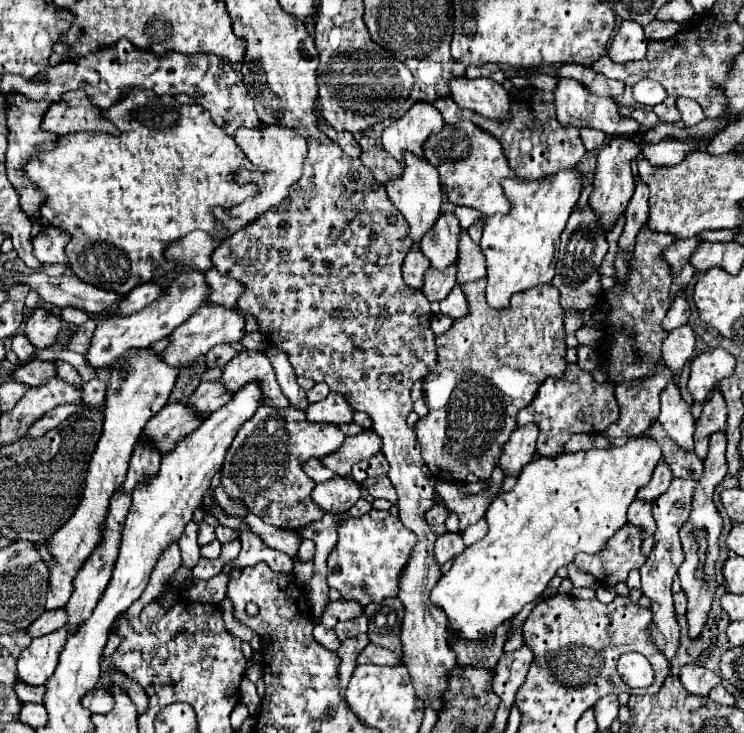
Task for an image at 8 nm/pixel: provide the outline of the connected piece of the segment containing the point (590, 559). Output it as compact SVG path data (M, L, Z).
M625 524L613 538L607 542L603 554L577 554L575 566L587 574L593 574L605 586L615 586L627 580L631 570L639 570L645 564L641 554L643 528Z

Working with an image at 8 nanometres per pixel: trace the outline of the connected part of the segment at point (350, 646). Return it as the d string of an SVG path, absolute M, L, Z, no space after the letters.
M359 634L355 638L349 638L341 644L341 648L337 650L337 656L341 658L341 664L339 664L339 682L341 682L341 698L345 698L345 690L347 690L347 684L351 680L351 674L357 666L357 654L369 644L367 640L367 634Z

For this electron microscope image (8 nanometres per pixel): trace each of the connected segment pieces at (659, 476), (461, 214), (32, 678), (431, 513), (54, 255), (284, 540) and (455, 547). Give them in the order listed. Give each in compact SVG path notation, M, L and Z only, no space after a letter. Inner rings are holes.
M661 458L661 460L657 462L657 466L655 466L655 472L653 472L651 482L649 482L647 486L643 486L643 490L639 490L637 498L653 502L653 500L655 500L659 494L663 494L663 492L669 488L671 480L673 480L671 468L669 468L669 466L667 466L667 462Z
M455 208L455 214L457 214L457 218L461 218L459 222L461 222L461 228L465 228L465 230L485 218L483 214L479 214L477 210L471 210L471 208Z
M59 628L47 636L35 638L19 656L17 674L21 682L41 686L55 672L59 650L63 650L63 642L67 640L67 628Z
M437 504L425 512L425 520L427 520L427 524L429 524L429 526L443 524L443 522L445 522L445 518L447 518L447 510L445 510L443 506L437 506Z
M47 226L47 236L39 232L33 242L33 254L41 264L67 264L65 246L71 238L67 238L61 230L55 230L53 226Z
M249 513L243 520L252 532L261 536L263 542L267 542L267 546L277 548L277 550L285 552L285 554L291 556L291 558L297 554L297 548L299 548L299 544L301 544L303 538L301 538L295 530L269 526L269 524L265 524L261 518L253 513Z
M457 532L443 534L435 540L435 562L445 564L447 560L457 558L463 550L465 550L465 544L463 544L461 534L457 534Z

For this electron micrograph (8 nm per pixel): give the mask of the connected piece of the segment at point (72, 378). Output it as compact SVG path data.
M59 360L59 372L57 372L57 376L59 376L61 380L65 380L67 384L71 384L73 388L81 388L81 386L83 386L83 380L81 380L79 372L77 372L71 364L67 364L67 362L63 362L63 360Z

